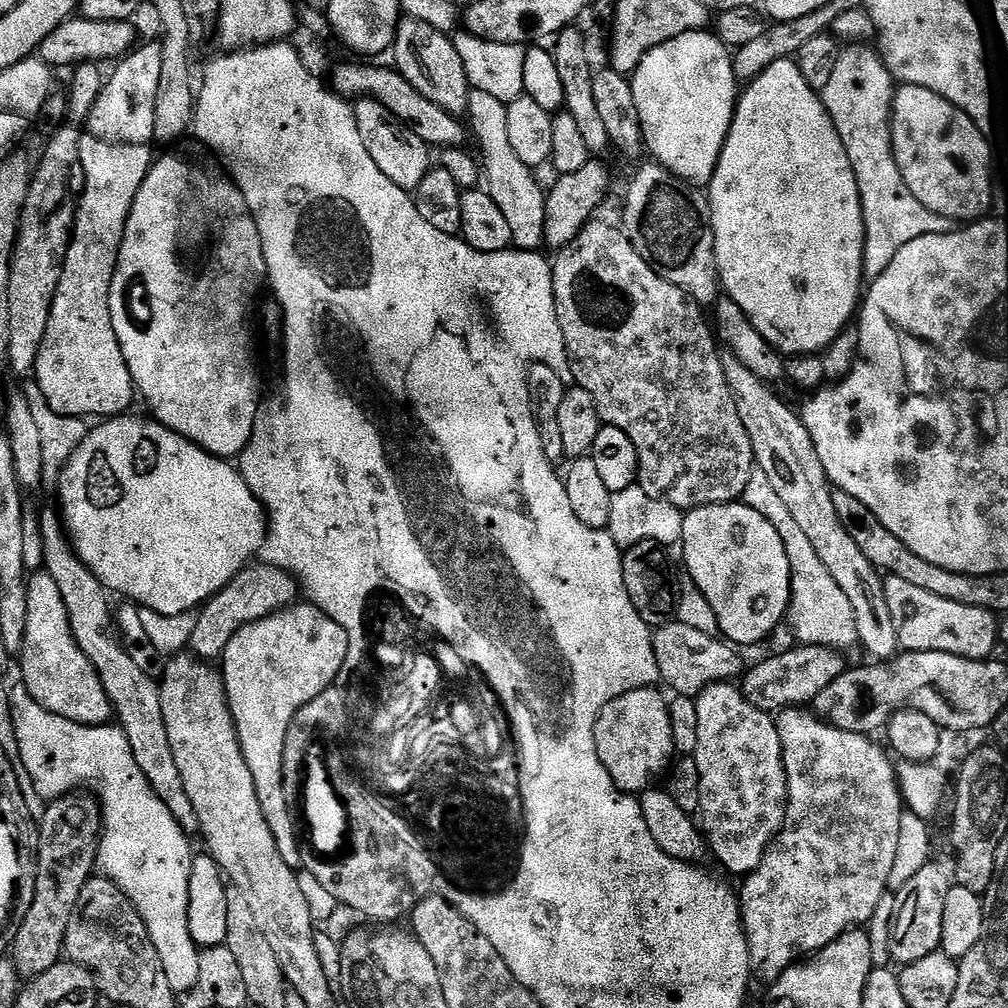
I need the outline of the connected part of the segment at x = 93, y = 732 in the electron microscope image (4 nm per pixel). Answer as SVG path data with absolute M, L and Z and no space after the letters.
M16 686L13 692L8 696L8 709L12 712L12 729L16 735L16 756L18 757L19 767L22 769L23 775L32 779L32 788L38 795L44 799L44 802L57 800L60 796L67 796L75 793L77 790L87 790L94 794L98 801L99 815L102 817L102 827L99 829L98 843L95 845L94 864L98 869L99 875L103 879L108 880L120 892L121 896L130 905L131 911L138 917L139 923L142 925L142 931L150 945L151 951L154 953L155 963L158 965L159 971L162 973L162 980L165 985L168 984L176 992L183 993L188 987L188 979L190 978L191 968L190 962L192 956L184 949L183 934L178 930L178 893L181 891L181 871L182 862L186 859L186 854L182 850L180 837L178 835L178 826L176 825L176 817L167 808L162 801L158 800L148 786L148 780L142 773L142 770L133 762L133 754L130 750L124 732L119 726L105 726L102 724L75 724L66 718L62 718L53 712L47 712L40 704L32 700L27 690L22 686Z

